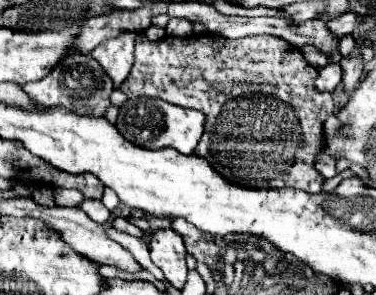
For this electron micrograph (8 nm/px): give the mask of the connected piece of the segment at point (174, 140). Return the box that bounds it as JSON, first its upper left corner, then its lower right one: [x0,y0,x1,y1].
[115,97,205,155]

